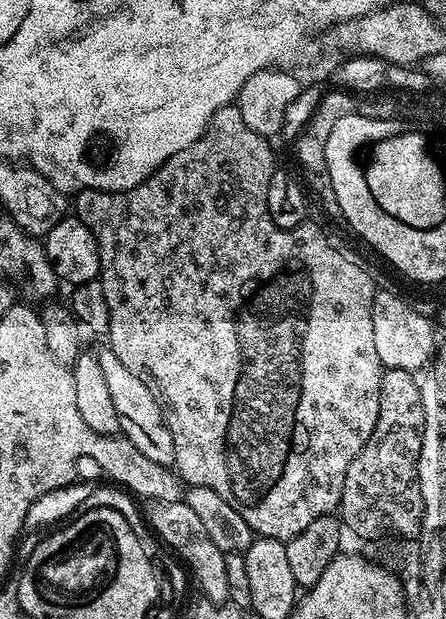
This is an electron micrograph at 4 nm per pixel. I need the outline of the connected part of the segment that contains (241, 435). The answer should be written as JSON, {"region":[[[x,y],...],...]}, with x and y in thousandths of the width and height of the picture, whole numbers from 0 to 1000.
{"region":[[[529,168],[502,171],[478,183],[478,191],[469,195],[469,204],[455,213],[455,220],[446,220],[446,226],[437,226],[437,233],[428,233],[428,239],[419,239],[410,246],[392,246],[392,252],[383,252],[321,297],[291,307],[260,310],[182,307],[168,315],[168,326],[173,326],[168,349],[186,362],[195,362],[195,368],[204,368],[204,381],[213,381],[213,394],[222,401],[222,420],[226,422],[222,452],[231,459],[231,472],[240,478],[240,498],[249,504],[240,541],[242,564],[253,565],[258,575],[267,575],[269,585],[291,601],[303,601],[303,607],[312,607],[312,614],[321,614],[321,620],[330,620],[339,640],[348,640],[348,653],[357,653],[357,659],[365,666],[365,679],[374,685],[374,691],[383,698],[383,711],[392,717],[388,753],[397,771],[406,774],[408,780],[424,785],[462,785],[491,795],[491,801],[500,801],[500,808],[509,808],[509,814],[518,814],[518,821],[527,821],[527,827],[536,827],[536,834],[545,834],[545,840],[554,840],[570,864],[587,869],[614,869],[641,877],[648,871],[670,866],[670,859],[679,859],[679,853],[688,853],[688,847],[697,847],[697,840],[715,840],[715,834],[744,830],[762,819],[769,775],[778,769],[778,756],[787,750],[787,743],[796,743],[809,721],[823,717],[823,711],[850,679],[850,627],[854,625],[859,593],[850,574],[841,569],[841,530],[836,528],[841,460],[836,462],[834,446],[796,418],[780,417],[715,367],[677,362],[650,372],[637,372],[617,362],[617,355],[608,355],[608,349],[599,342],[599,297],[608,297],[617,263],[612,263],[612,242],[603,236],[610,236],[605,225],[581,220],[581,213],[567,213],[554,204],[540,186],[540,178]]]}

